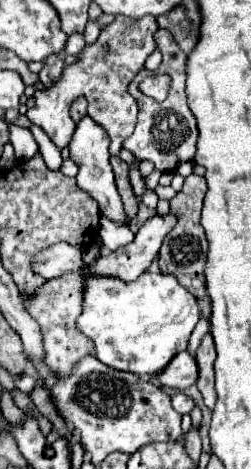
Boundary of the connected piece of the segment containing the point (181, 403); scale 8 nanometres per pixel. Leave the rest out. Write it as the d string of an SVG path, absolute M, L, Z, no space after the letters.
M178 392L178 394L172 396L172 408L176 412L180 412L180 414L190 414L190 410L194 408L194 400L190 396Z

